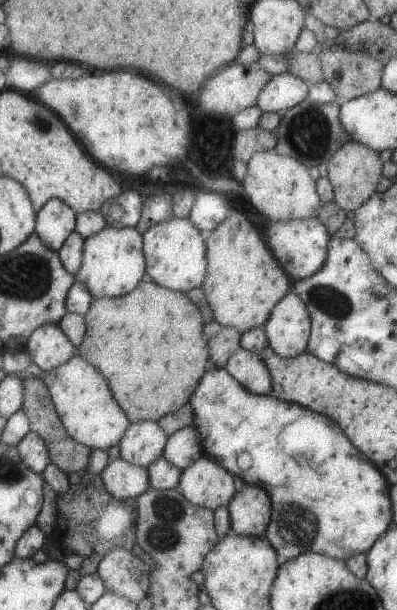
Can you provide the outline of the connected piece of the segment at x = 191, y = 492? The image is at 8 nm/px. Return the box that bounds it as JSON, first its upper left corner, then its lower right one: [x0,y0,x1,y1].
[177,455,235,511]

